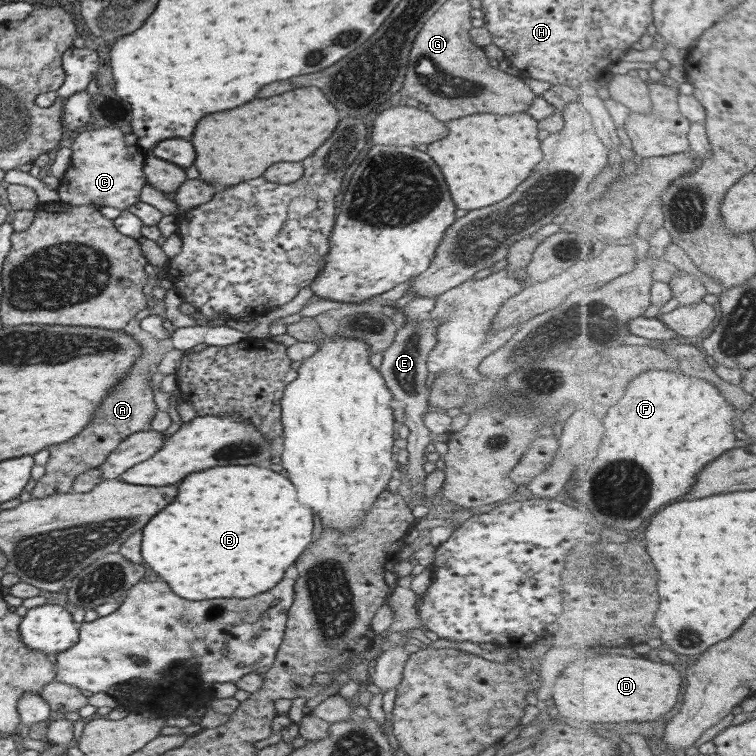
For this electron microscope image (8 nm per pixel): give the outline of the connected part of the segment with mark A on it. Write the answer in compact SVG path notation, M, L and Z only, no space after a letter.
M135 359L130 368L127 368L127 375L115 383L97 409L93 412L93 417L83 430L77 433L75 438L49 446L49 458L44 465L44 474L37 479L30 492L30 498L36 499L54 495L55 493L72 492L71 484L75 477L85 470L99 466L107 455L127 436L135 432L147 432L150 429L151 417L157 405L153 401L154 387L148 386L149 376L147 367L143 367L140 359Z

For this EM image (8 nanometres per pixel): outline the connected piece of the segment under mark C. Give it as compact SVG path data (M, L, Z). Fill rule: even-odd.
M110 127L74 133L70 144L71 165L67 166L56 190L59 202L98 208L112 206L121 210L140 200L141 188L146 183L142 166L146 154L135 145L126 146L123 135L124 132Z

